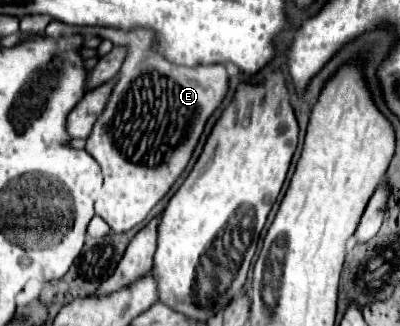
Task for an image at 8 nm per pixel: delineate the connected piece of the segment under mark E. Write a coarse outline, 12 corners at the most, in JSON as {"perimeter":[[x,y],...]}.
{"perimeter":[[150,33],[126,49],[86,139],[114,233],[146,219],[228,93],[222,65],[150,53]]}

